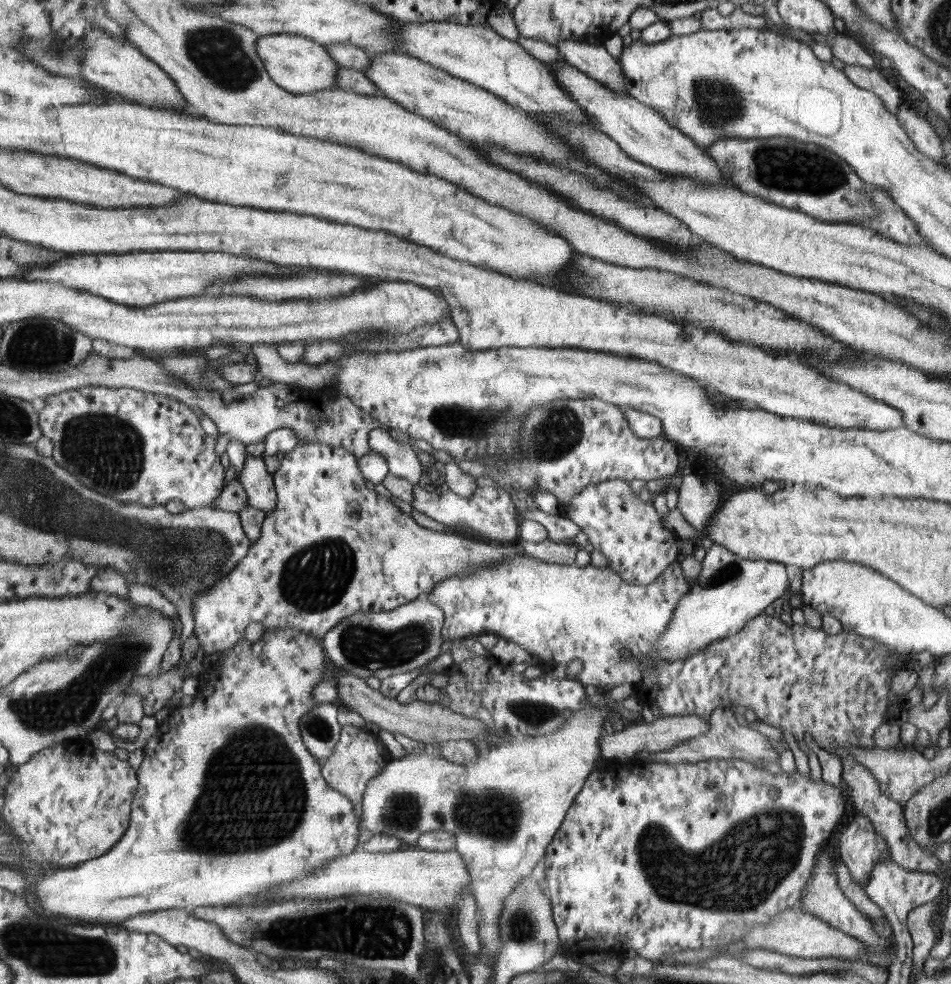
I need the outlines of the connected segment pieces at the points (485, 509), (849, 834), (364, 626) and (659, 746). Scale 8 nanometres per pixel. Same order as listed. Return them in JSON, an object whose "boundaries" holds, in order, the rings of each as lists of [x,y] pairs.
{"boundaries":[[[[418,484],[413,488],[411,505],[422,514],[444,526],[467,526],[482,536],[492,540],[508,541],[518,536],[518,520],[516,508],[512,504],[510,492],[500,488],[482,488],[480,485],[470,498],[458,497],[446,489],[438,494],[430,491],[427,484]]],[[[861,813],[846,830],[838,835],[838,852],[854,882],[870,880],[876,863],[892,859],[887,842],[875,831],[875,826]]],[[[420,596],[408,604],[398,606],[394,610],[386,612],[357,612],[353,616],[346,617],[333,629],[331,628],[322,638],[322,641],[325,642],[326,654],[329,655],[331,662],[340,670],[350,672],[350,674],[365,680],[373,675],[383,679],[388,678],[388,676],[409,673],[440,656],[445,641],[443,639],[444,621],[444,611],[439,606],[436,606],[436,603],[428,600],[428,597]]],[[[683,714],[682,716],[661,716],[652,722],[632,725],[622,731],[601,736],[599,745],[602,749],[604,761],[627,760],[636,758],[637,752],[647,750],[648,752],[659,753],[668,751],[672,747],[684,743],[688,739],[700,736],[708,730],[708,721],[696,716],[695,714]]]]}

